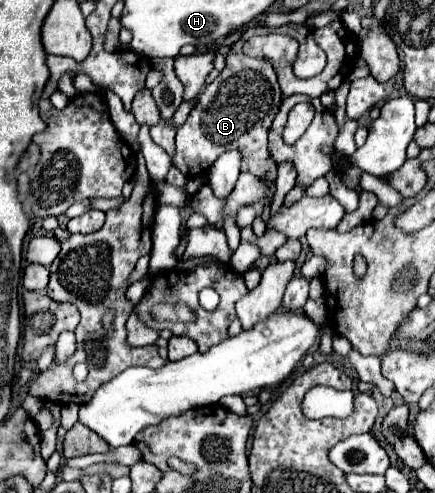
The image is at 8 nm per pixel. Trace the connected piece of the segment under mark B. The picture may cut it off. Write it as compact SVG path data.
M263 26L245 30L245 34L241 34L241 38L231 46L225 58L225 68L211 84L205 86L205 92L195 102L187 122L179 128L177 152L173 162L185 176L197 176L209 170L209 166L217 160L217 156L221 156L221 152L237 148L243 154L247 172L265 178L269 184L275 186L277 164L269 156L267 134L275 114L279 112L283 94L277 84L273 66L267 60L249 58L241 50L245 40L257 34L263 34Z

